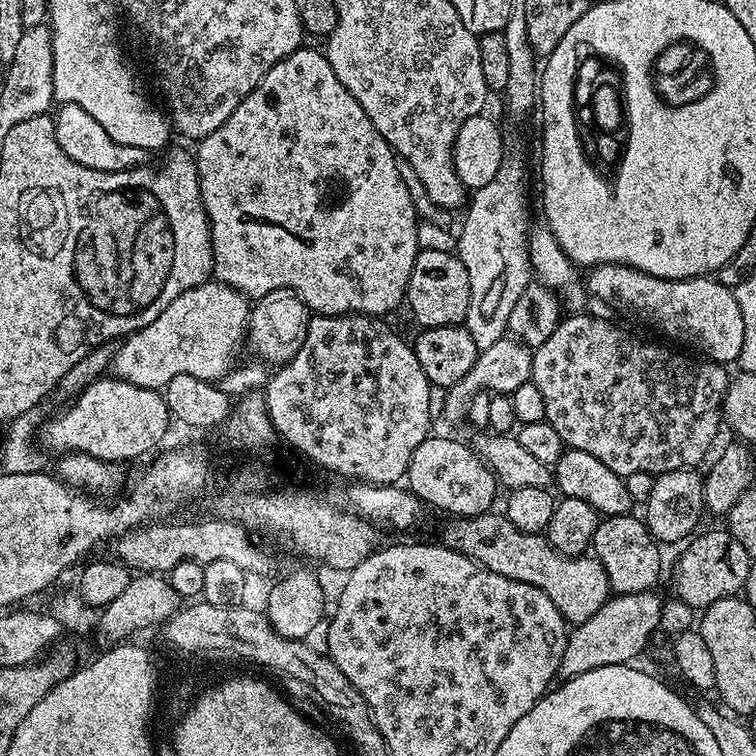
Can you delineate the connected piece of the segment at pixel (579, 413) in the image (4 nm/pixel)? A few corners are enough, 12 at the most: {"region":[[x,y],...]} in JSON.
{"region":[[591,313],[532,353],[561,445],[697,467],[730,372]]}

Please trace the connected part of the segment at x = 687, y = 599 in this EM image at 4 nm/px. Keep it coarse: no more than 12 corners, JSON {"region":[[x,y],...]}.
{"region":[[723,527],[677,558],[675,599],[703,610],[743,593],[754,563]]}

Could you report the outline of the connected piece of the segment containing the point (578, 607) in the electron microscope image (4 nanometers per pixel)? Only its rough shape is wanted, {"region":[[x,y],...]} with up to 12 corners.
{"region":[[489,510],[448,522],[444,547],[542,590],[569,625],[607,602],[595,555]]}

